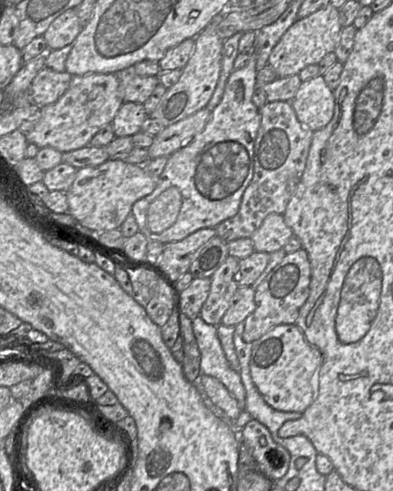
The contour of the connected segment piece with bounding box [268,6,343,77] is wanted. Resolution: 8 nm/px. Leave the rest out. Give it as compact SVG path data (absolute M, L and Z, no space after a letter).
M322 6L316 12L304 18L298 18L290 26L272 49L268 64L275 70L278 77L298 75L304 67L318 64L326 54L334 52L339 42L342 28L339 10L334 7Z

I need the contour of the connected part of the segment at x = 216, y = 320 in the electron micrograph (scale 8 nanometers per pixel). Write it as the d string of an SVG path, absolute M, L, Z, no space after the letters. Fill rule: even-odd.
M229 256L211 276L210 292L203 304L199 317L210 325L221 324L222 317L230 306L230 301L238 289L235 274L239 270L239 260Z

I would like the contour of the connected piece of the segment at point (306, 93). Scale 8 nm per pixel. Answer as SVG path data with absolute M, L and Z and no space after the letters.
M321 74L302 82L290 103L298 120L313 132L325 127L334 115L333 91Z

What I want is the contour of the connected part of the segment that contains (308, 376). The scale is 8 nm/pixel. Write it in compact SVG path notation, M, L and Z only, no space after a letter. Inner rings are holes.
M296 324L275 326L252 342L251 378L265 402L275 410L304 413L317 397L316 381L321 364L321 353L310 345Z

